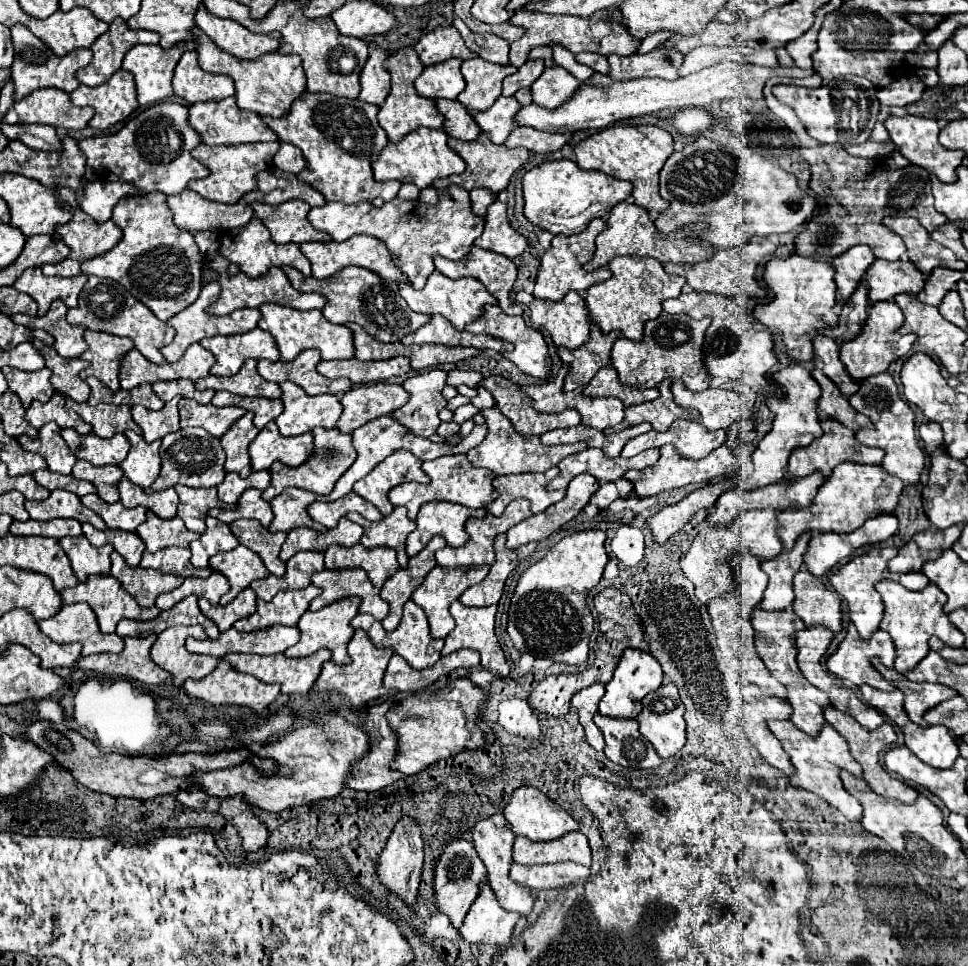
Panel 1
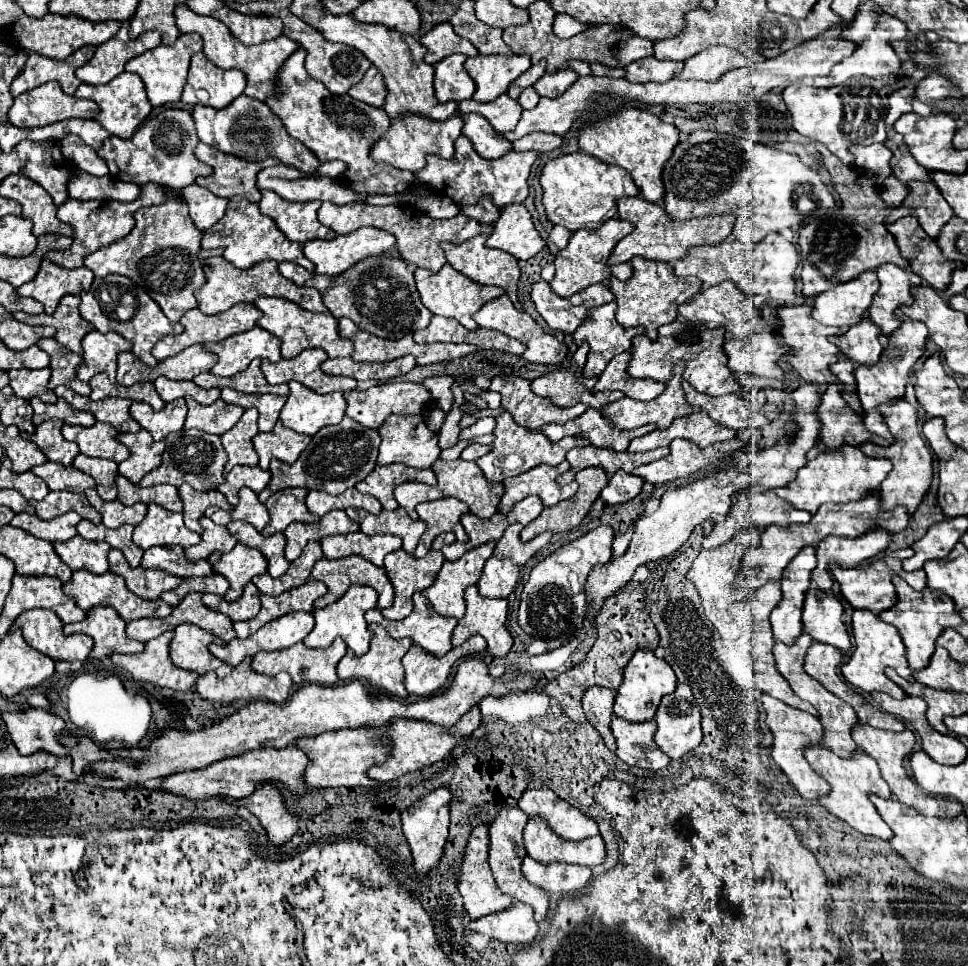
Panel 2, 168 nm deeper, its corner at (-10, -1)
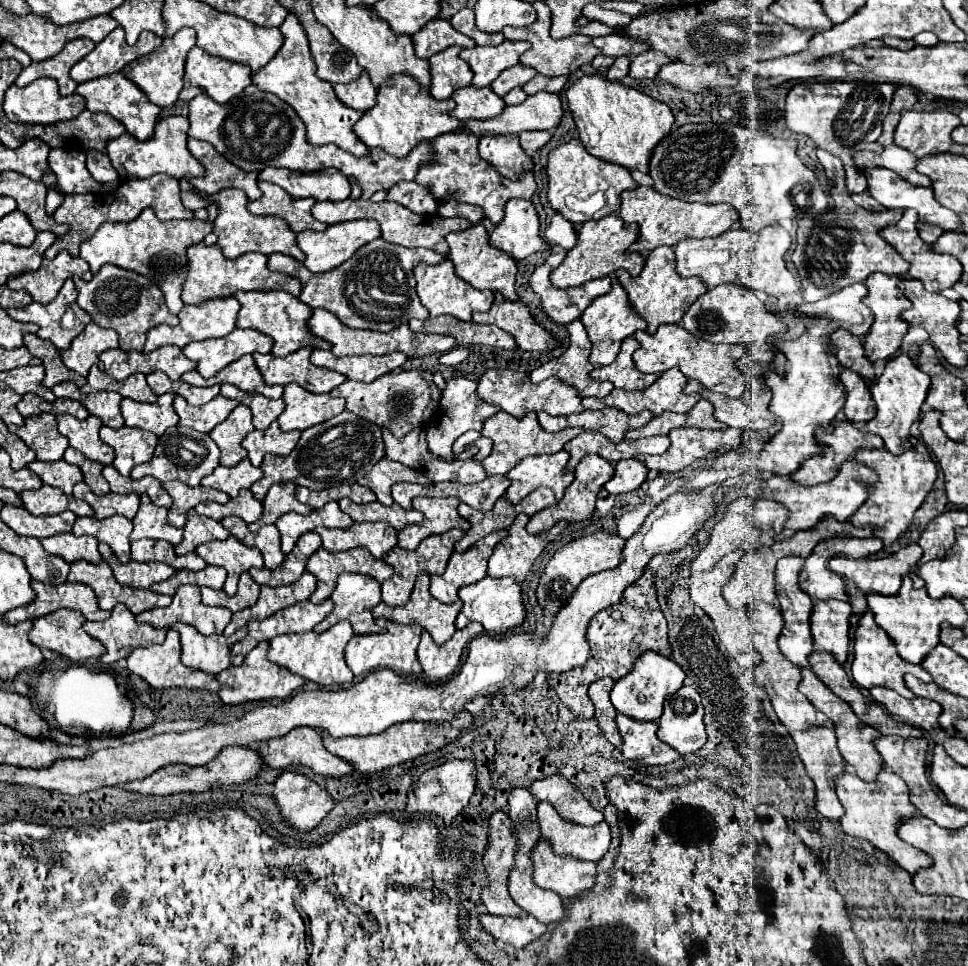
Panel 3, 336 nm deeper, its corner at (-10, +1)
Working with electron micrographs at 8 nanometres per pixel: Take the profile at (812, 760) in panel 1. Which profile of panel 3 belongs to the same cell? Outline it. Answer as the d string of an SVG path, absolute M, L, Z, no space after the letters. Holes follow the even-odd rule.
M882 766L876 780L872 780L872 782L862 780L852 768L844 768L844 772L834 778L834 784L836 784L836 794L846 810L844 816L840 818L840 826L846 834L868 840L872 846L886 852L898 866L902 866L910 874L914 874L920 868L928 868L932 864L928 854L902 842L896 836L898 820L902 816L916 814L916 808L908 800L908 788L906 788L904 780L900 780L892 770L888 770L888 766Z

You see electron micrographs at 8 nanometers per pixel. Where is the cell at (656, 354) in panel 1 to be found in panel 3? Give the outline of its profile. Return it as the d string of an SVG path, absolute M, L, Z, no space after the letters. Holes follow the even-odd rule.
M668 324L660 326L654 336L640 330L634 334L634 338L640 342L640 348L634 352L634 364L640 372L652 372L660 374L670 368L680 368L682 374L690 380L698 380L704 388L726 394L730 398L740 398L746 390L746 376L734 366L736 358L746 353L746 346L743 344L714 344L700 340L692 336L684 326L680 324Z

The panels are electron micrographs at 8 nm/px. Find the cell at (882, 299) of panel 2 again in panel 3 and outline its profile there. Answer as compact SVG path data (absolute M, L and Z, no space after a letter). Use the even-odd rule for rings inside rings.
M874 272L866 278L866 286L868 286L868 298L864 300L864 304L872 310L874 314L874 324L870 328L870 332L864 338L864 346L866 346L866 354L872 362L876 360L886 360L890 356L894 356L894 352L900 348L900 342L904 338L904 334L908 332L908 322L904 322L900 318L902 310L912 308L912 302L904 296L904 292L900 290L900 282L904 278L902 276L890 276L890 274L882 274L882 272Z

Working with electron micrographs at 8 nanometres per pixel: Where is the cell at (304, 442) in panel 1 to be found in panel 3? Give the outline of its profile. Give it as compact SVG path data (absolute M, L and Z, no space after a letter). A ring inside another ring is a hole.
M272 422L266 432L260 432L260 430L250 432L242 440L242 446L248 450L250 462L254 466L260 466L266 452L276 454L276 456L288 456L294 450L294 446L298 444L298 440L300 440L300 432L296 432L296 430L282 432L278 422Z

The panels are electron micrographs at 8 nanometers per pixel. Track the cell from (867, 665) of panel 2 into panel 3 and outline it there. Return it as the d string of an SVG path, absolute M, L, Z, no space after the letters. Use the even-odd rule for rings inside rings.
M870 610L864 612L860 616L858 626L856 626L856 632L854 632L854 660L852 660L852 676L854 676L854 682L860 688L886 686L886 688L898 692L904 698L912 698L914 694L904 686L904 674L906 673L917 675L923 682L933 682L932 676L922 666L920 675L919 666L910 664L900 658L894 640L888 638L888 634L884 634L884 630L880 630L880 626L876 626Z

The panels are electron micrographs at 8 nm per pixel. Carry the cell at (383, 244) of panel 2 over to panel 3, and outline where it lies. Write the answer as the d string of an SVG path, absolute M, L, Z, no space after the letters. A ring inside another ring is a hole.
M356 220L356 222L340 222L340 224L332 224L328 226L328 230L324 232L300 232L298 234L298 246L300 250L306 254L304 266L310 272L330 272L334 268L338 268L342 262L346 262L348 258L354 256L354 252L358 248L362 248L364 244L380 238L380 226L374 220Z

